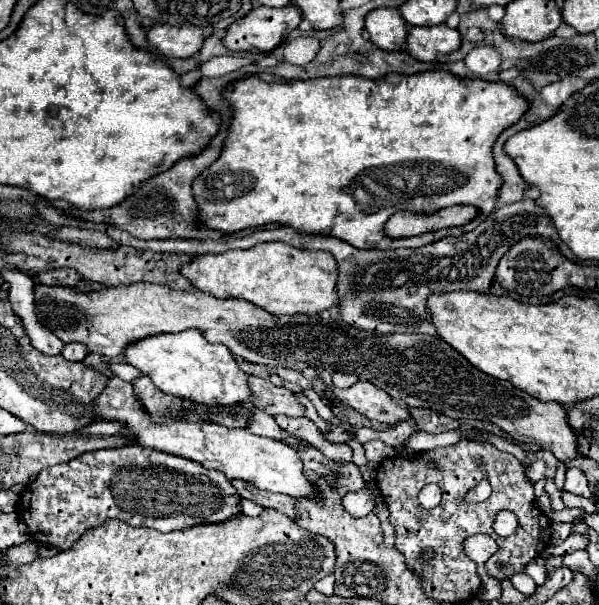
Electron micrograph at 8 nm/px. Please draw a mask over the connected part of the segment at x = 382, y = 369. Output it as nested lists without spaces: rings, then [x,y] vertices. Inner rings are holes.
[[[38,284],[34,290],[34,312],[38,322],[54,332],[60,340],[82,342],[90,352],[114,358],[124,352],[130,342],[142,340],[160,332],[182,332],[186,328],[198,328],[208,342],[224,344],[234,356],[244,358],[252,364],[262,366],[282,366],[292,370],[326,370],[326,372],[344,372],[356,374],[362,380],[372,382],[374,386],[388,392],[394,400],[402,402],[408,408],[430,408],[440,414],[446,414],[454,420],[488,420],[498,424],[506,434],[518,438],[520,442],[538,444],[538,448],[552,452],[558,460],[568,462],[578,456],[576,434],[566,422],[566,410],[556,402],[540,402],[530,394],[514,390],[510,382],[496,380],[480,370],[476,370],[464,356],[460,356],[444,340],[428,334],[372,334],[350,324],[324,322],[320,316],[272,316],[264,308],[256,308],[246,300],[220,300],[208,296],[196,288],[190,290],[172,290],[168,286],[156,284],[130,284],[130,286],[108,286],[96,292],[80,292],[68,286],[44,286]]]

